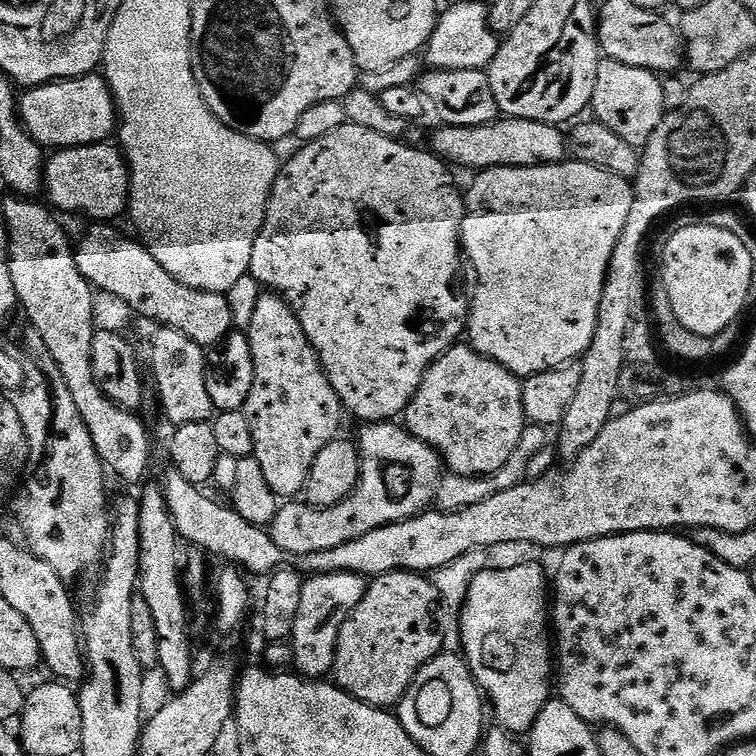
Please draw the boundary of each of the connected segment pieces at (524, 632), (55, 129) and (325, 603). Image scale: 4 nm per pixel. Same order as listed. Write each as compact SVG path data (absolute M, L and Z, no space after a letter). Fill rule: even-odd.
M512 564L509 568L492 568L485 567L484 571L478 573L470 582L468 593L464 599L464 607L458 613L458 627L460 630L460 646L462 655L468 662L468 669L472 672L472 676L476 679L476 684L480 688L481 693L486 697L487 703L490 705L490 712L496 715L496 720L501 729L513 734L531 733L534 722L538 718L538 714L542 710L542 706L546 706L550 699L550 693L553 691L554 684L548 679L554 676L554 652L550 647L550 580L544 577L544 568L540 564Z
M100 74L55 80L53 84L29 88L19 97L18 103L24 129L45 150L103 144L111 137L108 135L111 132L113 135L118 128L116 99L108 89L108 81Z
M317 572L309 575L302 586L302 603L298 606L298 618L294 618L294 630L290 637L292 664L299 675L323 681L332 676L332 667L338 646L338 634L351 614L362 602L369 581L353 572Z

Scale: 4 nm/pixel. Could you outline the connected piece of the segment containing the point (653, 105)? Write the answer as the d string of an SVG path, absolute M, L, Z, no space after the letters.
M601 59L590 105L591 115L599 123L610 126L618 138L640 150L648 143L650 134L658 130L658 122L662 122L665 111L662 80L657 73L638 66L626 66L626 62Z

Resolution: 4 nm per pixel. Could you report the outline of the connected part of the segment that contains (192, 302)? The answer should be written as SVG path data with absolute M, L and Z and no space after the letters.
M96 222L83 233L82 239L75 245L74 251L78 270L92 285L93 289L101 292L109 292L117 295L122 302L126 302L137 317L145 316L148 320L157 320L157 325L178 330L178 334L186 334L194 342L198 342L201 348L208 350L210 346L219 345L229 332L233 331L232 304L229 297L223 292L207 292L206 290L194 290L190 286L180 284L154 258L148 253L147 248L139 239L131 240L108 222Z

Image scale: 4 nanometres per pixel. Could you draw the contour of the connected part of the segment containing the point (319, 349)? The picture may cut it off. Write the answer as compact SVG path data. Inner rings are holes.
M343 124L338 126L338 130L333 130L331 134L325 134L323 138L318 138L314 142L300 146L300 149L293 154L287 161L281 163L280 173L276 176L276 181L272 187L272 193L268 199L266 206L266 218L262 222L262 230L258 234L258 238L254 238L254 254L250 254L250 266L248 267L251 279L256 279L258 283L265 284L265 289L271 290L277 296L283 296L284 300L294 310L294 314L298 318L298 322L302 326L302 330L306 334L306 338L312 343L312 349L318 354L320 365L324 368L324 373L330 378L330 386L334 386L334 390L338 394L343 411L345 413L353 412L358 419L364 420L360 422L392 422L397 419L406 410L408 403L414 398L414 394L418 390L418 386L422 382L422 378L426 374L426 370L434 361L441 356L446 350L450 350L453 346L461 343L462 337L465 335L468 326L468 313L470 304L467 299L464 300L456 293L456 271L460 268L460 260L462 264L462 245L460 243L460 227L464 221L464 210L466 207L465 197L456 189L456 184L452 181L452 176L448 173L449 165L441 160L439 156L431 151L423 152L420 148L407 148L404 142L400 140L391 140L389 136L382 134L374 134L374 130L365 130L362 126L354 126L353 124Z

